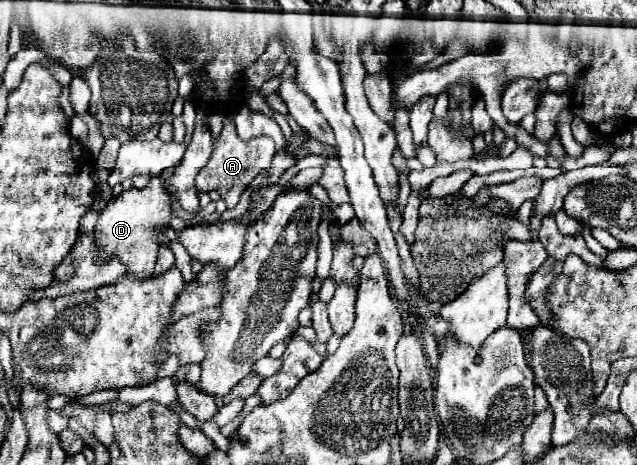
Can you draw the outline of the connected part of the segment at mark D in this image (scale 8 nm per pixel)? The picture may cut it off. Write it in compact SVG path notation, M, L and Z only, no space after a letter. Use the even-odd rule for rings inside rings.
M152 177L148 187L144 189L130 189L124 191L120 197L114 197L108 201L108 205L100 211L100 217L96 221L96 249L98 259L106 261L110 257L118 257L126 267L130 277L140 277L140 281L146 281L152 277L154 263L156 263L156 249L158 239L162 235L162 229L156 227L158 223L170 221L170 197L164 191L162 177Z

